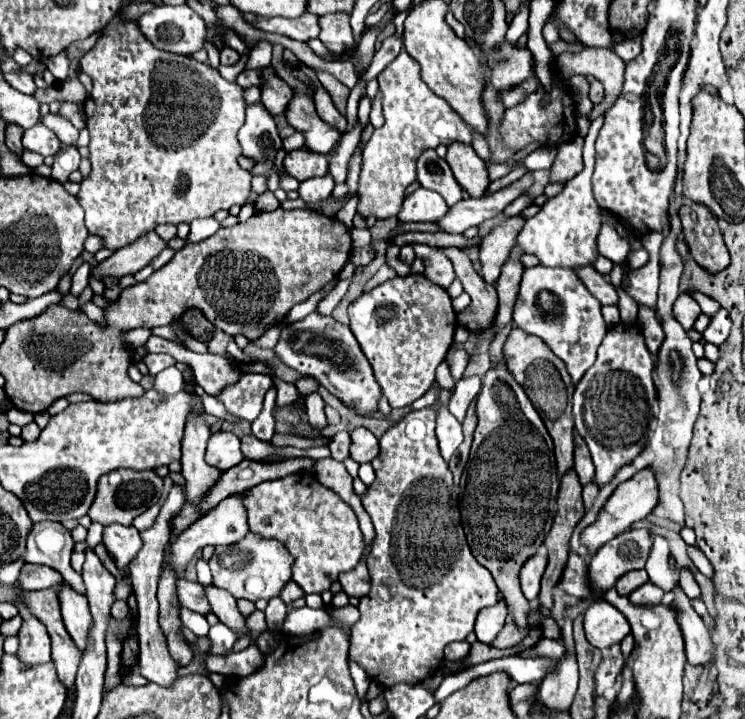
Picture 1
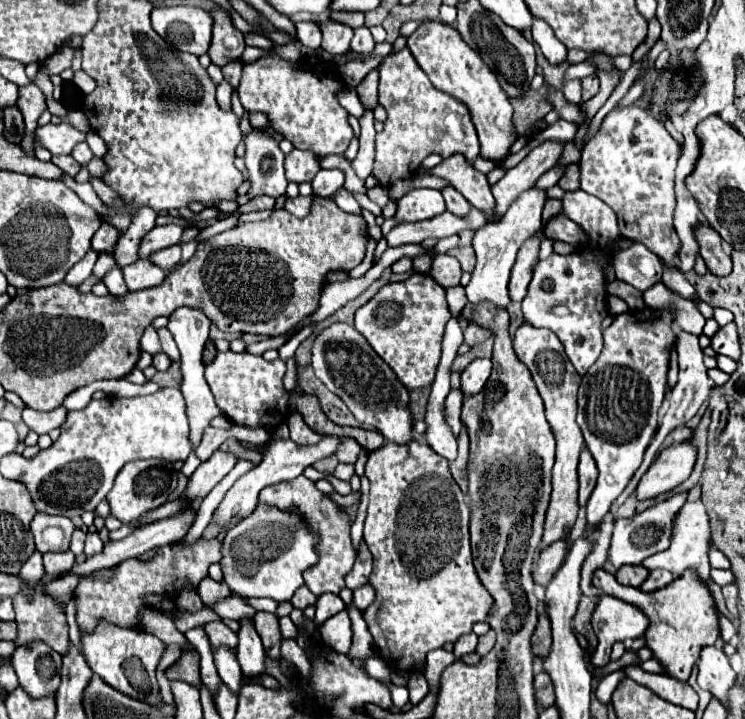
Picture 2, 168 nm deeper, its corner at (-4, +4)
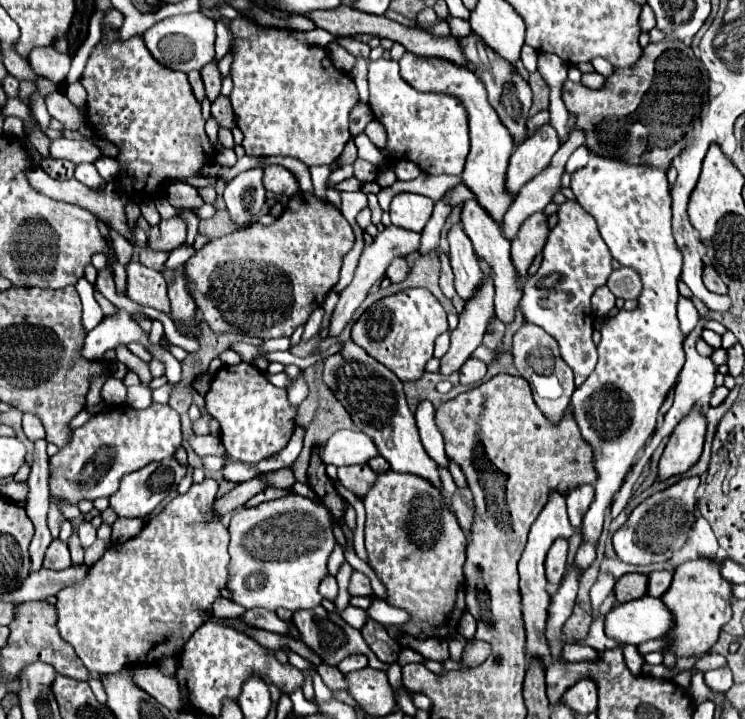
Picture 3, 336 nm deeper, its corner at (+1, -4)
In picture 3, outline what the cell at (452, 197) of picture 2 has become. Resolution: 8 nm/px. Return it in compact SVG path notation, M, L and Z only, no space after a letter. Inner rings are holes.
M460 222L450 228L448 242L450 242L450 264L456 276L456 292L460 298L468 300L474 296L474 290L478 288L482 276L472 242L468 240Z

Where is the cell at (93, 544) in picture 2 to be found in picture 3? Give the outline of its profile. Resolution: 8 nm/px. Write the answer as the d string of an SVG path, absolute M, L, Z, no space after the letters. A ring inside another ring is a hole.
M82 520L78 526L78 538L82 548L88 548L96 540L96 528L88 520Z

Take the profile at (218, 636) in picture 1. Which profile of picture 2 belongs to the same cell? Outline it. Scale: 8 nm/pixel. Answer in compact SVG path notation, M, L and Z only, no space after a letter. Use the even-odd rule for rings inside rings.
M219 648L215 650L215 666L217 666L217 672L223 680L223 684L233 692L233 694L239 694L241 686L243 686L243 674L239 670L239 664L237 664L237 658L233 656L233 652L229 648Z

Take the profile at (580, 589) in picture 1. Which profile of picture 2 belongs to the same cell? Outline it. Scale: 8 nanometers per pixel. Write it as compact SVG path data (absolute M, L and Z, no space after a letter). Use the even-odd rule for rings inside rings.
M689 568L689 572L683 572L679 578L675 578L665 588L649 592L649 594L641 592L639 588L619 584L615 576L605 570L595 572L593 586L599 588L603 594L609 594L609 596L615 596L629 604L639 606L647 614L647 618L651 620L645 632L647 646L653 650L653 656L663 664L665 674L681 682L687 682L693 664L699 660L701 648L713 646L721 634L715 598L709 586L697 580L697 572L693 572L693 568Z

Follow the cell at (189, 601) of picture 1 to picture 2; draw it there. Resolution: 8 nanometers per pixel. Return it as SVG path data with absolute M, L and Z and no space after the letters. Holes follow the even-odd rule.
M231 596L231 598L225 598L217 604L211 606L223 620L225 618L231 618L231 620L251 620L255 616L255 608L249 606L241 596Z

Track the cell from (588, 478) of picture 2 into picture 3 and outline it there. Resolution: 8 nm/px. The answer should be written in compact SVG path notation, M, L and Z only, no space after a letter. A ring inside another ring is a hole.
M580 484L574 490L568 492L566 496L566 504L568 504L568 516L570 516L570 524L574 528L578 528L582 524L584 512L588 510L588 504L592 502L594 496L594 488L592 484Z

